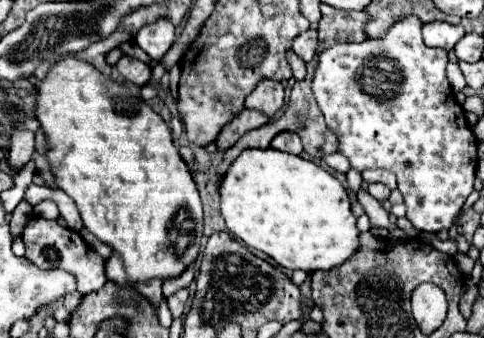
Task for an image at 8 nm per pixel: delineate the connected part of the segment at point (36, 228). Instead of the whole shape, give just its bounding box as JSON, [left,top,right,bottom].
[22,217,106,295]

